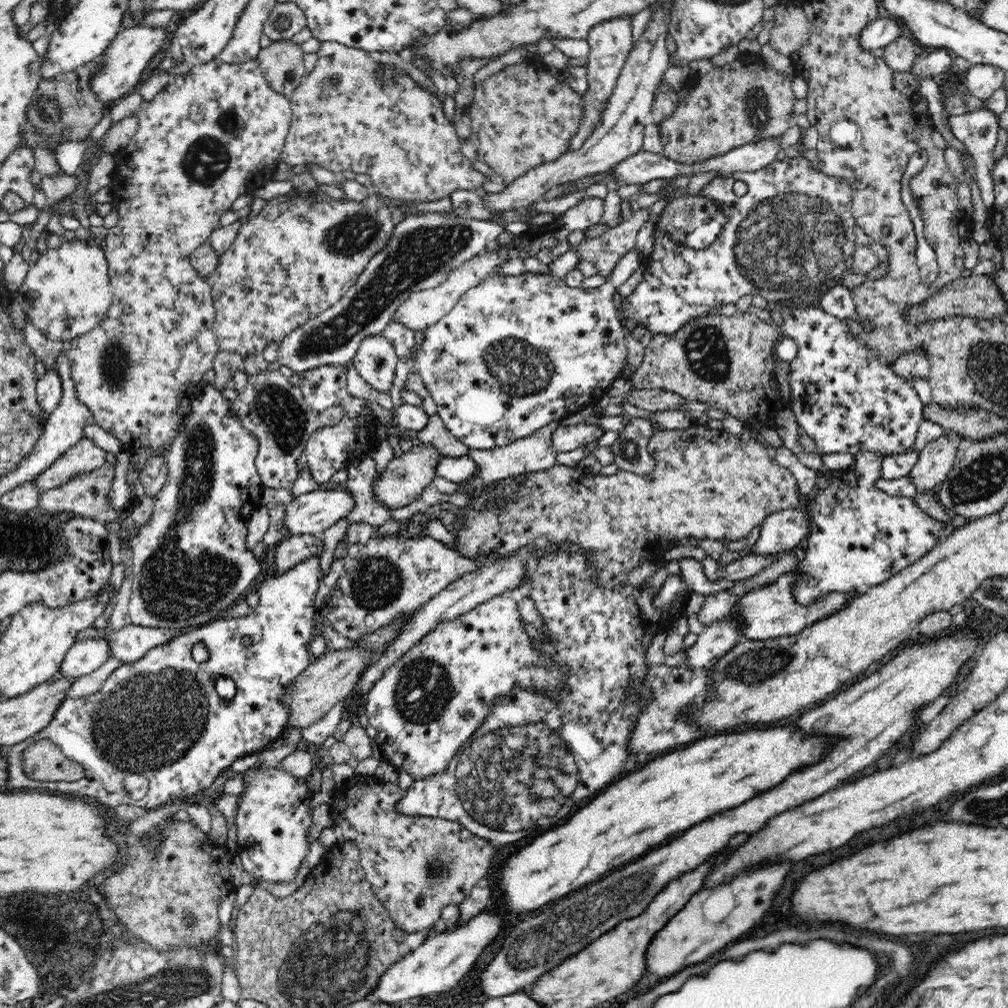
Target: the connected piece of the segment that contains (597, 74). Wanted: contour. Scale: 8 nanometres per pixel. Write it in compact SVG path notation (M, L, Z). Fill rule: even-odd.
M620 17L610 19L606 22L598 23L590 29L587 36L587 42L590 46L588 57L588 65L585 66L586 78L588 79L588 88L586 92L580 95L582 101L582 120L578 124L576 134L570 138L568 142L568 150L566 152L574 152L582 148L584 141L590 138L594 132L598 122L600 122L607 100L613 93L617 83L617 78L620 76L622 68L626 63L630 48L632 48L632 21L630 17Z

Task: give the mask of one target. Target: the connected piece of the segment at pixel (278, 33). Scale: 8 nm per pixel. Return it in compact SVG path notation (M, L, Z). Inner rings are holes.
M294 2L276 3L268 20L262 26L262 34L272 41L292 39L294 34L306 28L306 15Z

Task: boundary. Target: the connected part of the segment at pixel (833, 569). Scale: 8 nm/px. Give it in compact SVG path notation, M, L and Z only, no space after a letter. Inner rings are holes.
M860 451L854 457L853 465L847 470L832 471L827 478L828 486L819 495L813 496L810 532L804 540L801 559L791 571L800 575L790 588L794 601L800 605L812 604L828 593L860 594L870 587L881 585L933 550L949 529L948 525L916 506L912 497L900 498L878 490L874 482L881 477L882 457L872 451Z

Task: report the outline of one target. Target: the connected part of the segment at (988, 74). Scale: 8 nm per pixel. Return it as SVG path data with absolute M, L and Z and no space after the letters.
M976 64L968 69L962 81L966 83L966 88L982 100L988 100L996 90L1002 88L1006 72L1000 67L990 64Z

